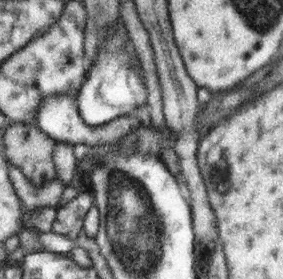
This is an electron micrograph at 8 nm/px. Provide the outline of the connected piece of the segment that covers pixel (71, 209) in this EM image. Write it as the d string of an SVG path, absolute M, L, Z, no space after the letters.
M82 192L65 204L56 206L55 219L51 223L50 231L69 236L75 240L82 228L83 216L91 205L94 205L93 197Z

